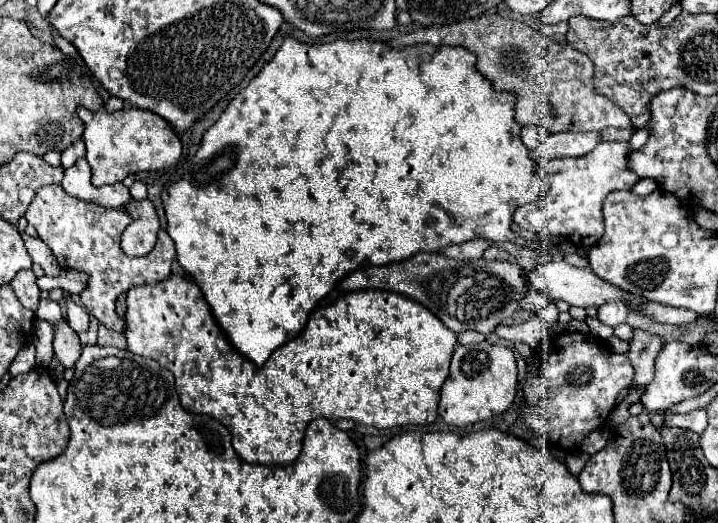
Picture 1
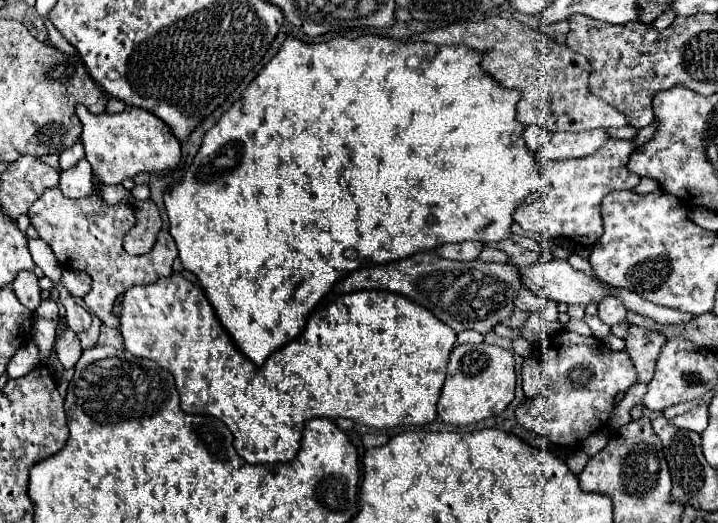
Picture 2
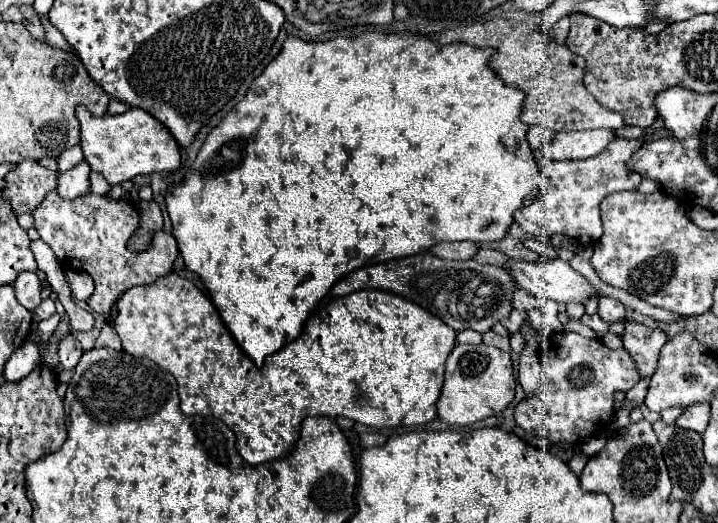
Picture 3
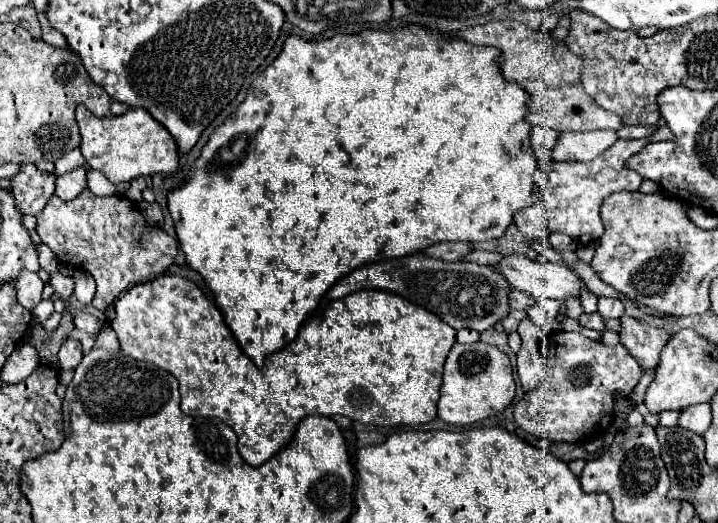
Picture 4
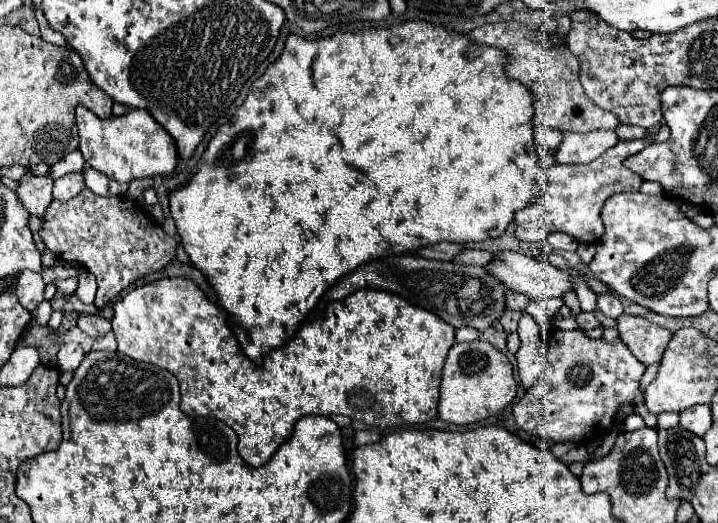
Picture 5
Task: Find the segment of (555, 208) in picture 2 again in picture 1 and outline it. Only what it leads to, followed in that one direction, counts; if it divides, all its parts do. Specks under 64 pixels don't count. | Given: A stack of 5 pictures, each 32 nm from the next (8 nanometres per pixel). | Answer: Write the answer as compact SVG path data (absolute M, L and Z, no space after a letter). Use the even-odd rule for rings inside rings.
M602 142L594 152L582 158L562 158L538 164L536 174L548 182L548 190L532 204L520 206L514 212L514 222L522 230L530 230L544 236L564 236L574 244L592 248L604 234L602 222L602 200L614 190L632 190L640 180L628 170L628 142Z

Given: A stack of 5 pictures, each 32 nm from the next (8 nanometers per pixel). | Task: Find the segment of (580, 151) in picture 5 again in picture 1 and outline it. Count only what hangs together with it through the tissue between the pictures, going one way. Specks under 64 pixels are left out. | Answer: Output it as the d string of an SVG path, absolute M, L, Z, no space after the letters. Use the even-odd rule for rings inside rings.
M560 132L548 134L540 146L532 152L532 160L552 160L552 158L578 158L592 152L602 142L600 132Z

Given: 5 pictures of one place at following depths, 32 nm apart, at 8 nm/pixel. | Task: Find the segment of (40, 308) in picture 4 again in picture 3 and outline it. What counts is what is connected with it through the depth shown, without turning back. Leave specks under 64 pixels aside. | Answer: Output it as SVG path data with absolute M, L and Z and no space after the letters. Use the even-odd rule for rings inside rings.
M42 300L40 302L40 306L38 308L34 308L34 312L32 314L34 315L34 320L41 321L47 318L50 318L52 314L56 312L56 308L54 308L54 300Z

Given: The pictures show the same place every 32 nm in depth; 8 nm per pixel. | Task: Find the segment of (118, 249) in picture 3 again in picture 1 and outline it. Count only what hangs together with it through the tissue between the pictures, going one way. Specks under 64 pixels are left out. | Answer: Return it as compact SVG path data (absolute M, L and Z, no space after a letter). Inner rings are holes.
M60 184L44 186L38 190L36 198L26 210L26 220L32 224L40 236L54 252L58 264L62 268L82 270L90 276L88 288L80 294L84 308L88 314L96 316L106 328L116 332L124 330L124 320L116 316L114 304L120 294L126 294L132 286L138 284L156 284L170 276L170 266L176 260L174 240L166 230L158 232L158 242L154 250L142 258L130 258L120 248L122 232L132 224L132 216L124 206L120 208L104 208L100 204L92 204L88 200L68 196Z

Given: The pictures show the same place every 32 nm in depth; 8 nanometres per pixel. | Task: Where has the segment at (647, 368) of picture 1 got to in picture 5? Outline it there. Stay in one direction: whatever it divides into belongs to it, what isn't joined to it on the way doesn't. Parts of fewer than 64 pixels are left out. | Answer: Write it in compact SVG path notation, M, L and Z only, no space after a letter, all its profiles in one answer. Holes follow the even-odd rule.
M618 316L618 332L622 342L632 350L632 354L646 366L662 358L664 348L668 346L672 332L652 324L640 316Z

